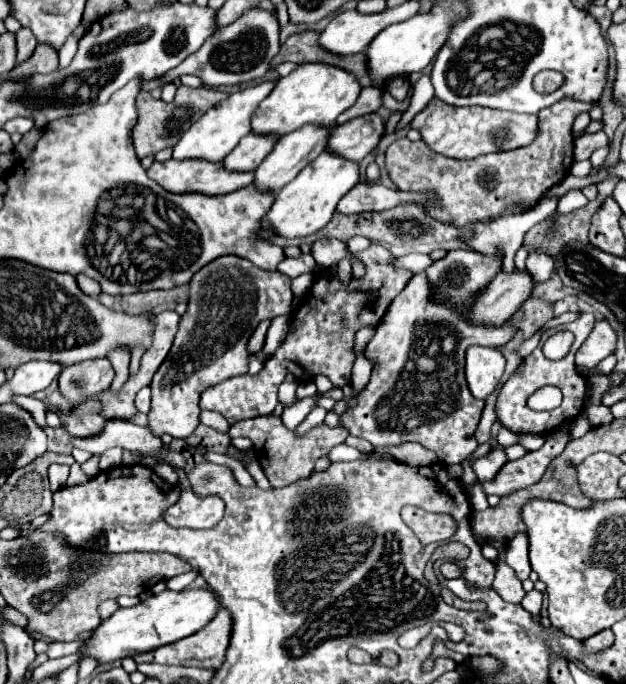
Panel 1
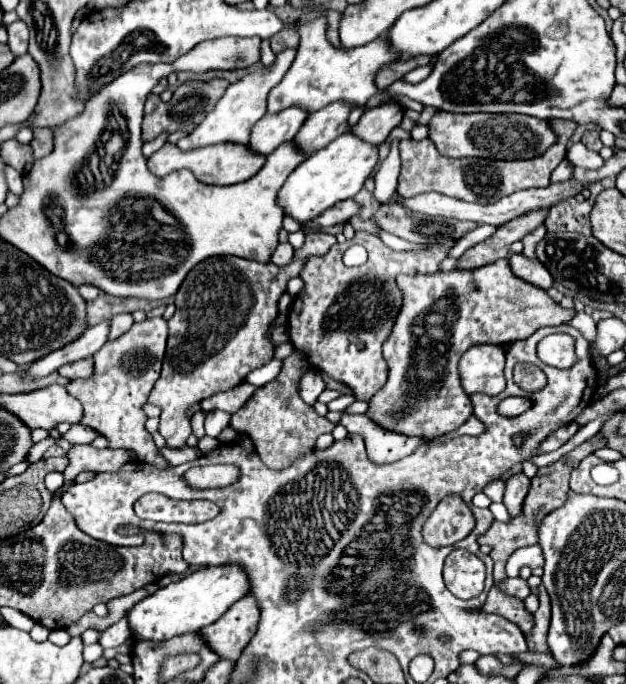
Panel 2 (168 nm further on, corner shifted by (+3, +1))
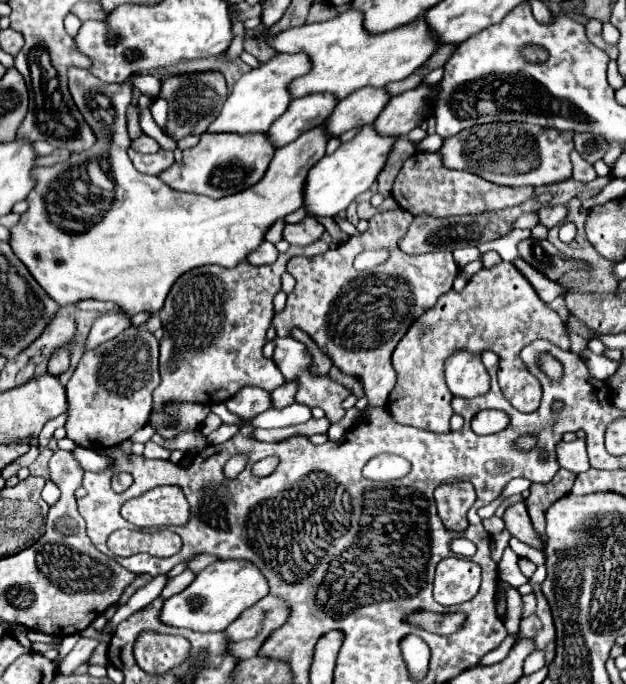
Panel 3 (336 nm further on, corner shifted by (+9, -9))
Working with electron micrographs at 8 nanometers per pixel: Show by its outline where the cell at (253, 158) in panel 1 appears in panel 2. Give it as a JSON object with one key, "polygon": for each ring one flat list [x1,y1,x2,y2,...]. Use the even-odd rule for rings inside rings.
{"polygon":[[297,108,283,110,281,114,265,114,253,128,249,142,245,144,249,152,269,156,277,146,289,142,293,134,301,128,307,114,301,114]]}

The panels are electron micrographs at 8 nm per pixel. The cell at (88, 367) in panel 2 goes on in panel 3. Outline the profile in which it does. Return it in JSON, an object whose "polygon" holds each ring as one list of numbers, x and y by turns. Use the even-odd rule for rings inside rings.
{"polygon":[[65,344,61,348,55,348,55,352,51,354,49,358,49,364,47,364,47,370,55,376,63,374,67,368,69,368,69,358,71,358,71,346]]}

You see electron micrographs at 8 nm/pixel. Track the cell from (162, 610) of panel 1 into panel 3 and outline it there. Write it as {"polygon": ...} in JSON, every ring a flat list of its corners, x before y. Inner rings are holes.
{"polygon":[[217,560,211,566,207,566,203,572,199,572,195,582,187,590,165,600,161,618,165,620,165,624,177,628,191,628,197,632,221,632,233,620,237,620,243,610,247,610,267,594,269,594,267,578,253,562]]}

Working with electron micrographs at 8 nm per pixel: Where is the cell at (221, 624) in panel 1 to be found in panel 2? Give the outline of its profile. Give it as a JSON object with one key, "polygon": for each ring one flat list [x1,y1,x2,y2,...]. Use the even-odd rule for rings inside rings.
{"polygon":[[245,596,235,602,217,622,201,628,201,636,209,650,213,650,219,658,237,660,253,630,257,628,257,602]]}

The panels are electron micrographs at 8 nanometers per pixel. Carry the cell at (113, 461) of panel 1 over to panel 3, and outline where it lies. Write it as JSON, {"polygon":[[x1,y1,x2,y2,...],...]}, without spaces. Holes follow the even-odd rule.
{"polygon":[[137,326,127,328,105,344,87,350,67,382,69,418,65,424,67,438,83,448,101,452,131,438,149,422,151,394,159,386,159,342]]}

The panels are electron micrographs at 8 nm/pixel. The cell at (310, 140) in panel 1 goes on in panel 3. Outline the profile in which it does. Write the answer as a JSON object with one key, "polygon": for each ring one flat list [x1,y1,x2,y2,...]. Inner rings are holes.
{"polygon":[[359,88,359,92,351,92,325,122,327,134,337,138,347,130,373,124,389,100,391,94,385,88]]}

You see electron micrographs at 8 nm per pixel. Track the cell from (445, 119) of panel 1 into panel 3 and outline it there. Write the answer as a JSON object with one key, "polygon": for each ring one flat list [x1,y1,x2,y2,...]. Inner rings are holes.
{"polygon":[[493,122,463,130,443,142,443,164,451,170,467,170,499,186,547,186,571,178,569,154,573,132,531,126,525,122]]}

